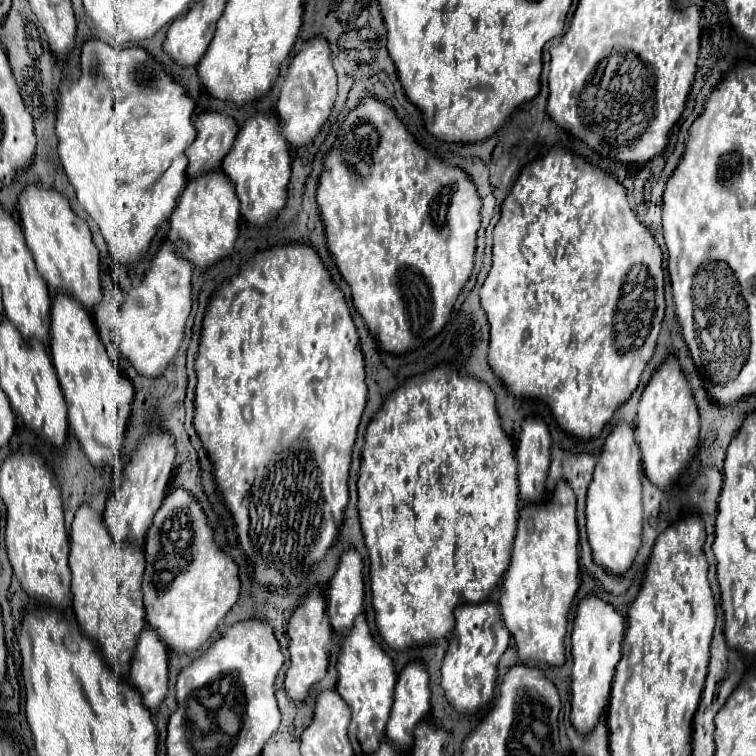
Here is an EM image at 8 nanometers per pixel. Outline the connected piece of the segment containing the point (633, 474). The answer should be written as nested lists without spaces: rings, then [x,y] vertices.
[[[620,421],[604,441],[586,501],[588,541],[594,553],[594,561],[614,575],[622,575],[632,565],[634,555],[640,547],[640,533],[642,533],[640,475],[642,475],[642,461],[638,443],[634,439],[634,429],[626,421]]]

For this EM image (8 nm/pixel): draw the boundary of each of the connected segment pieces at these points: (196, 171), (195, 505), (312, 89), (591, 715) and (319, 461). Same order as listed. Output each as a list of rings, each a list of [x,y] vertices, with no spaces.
[[[204,111],[196,115],[194,125],[196,139],[186,153],[190,159],[188,177],[196,177],[204,171],[220,167],[238,131],[236,121],[222,111]]]
[[[174,487],[164,497],[160,509],[154,515],[154,521],[146,533],[144,545],[146,557],[146,573],[142,583],[144,593],[144,609],[146,623],[160,633],[160,639],[178,653],[192,653],[200,649],[216,631],[226,613],[234,607],[240,593],[240,569],[232,557],[228,557],[214,541],[214,529],[208,525],[208,517],[204,515],[196,497],[182,489]]]
[[[320,35],[304,41],[300,51],[292,57],[286,73],[280,97],[276,103],[276,113],[280,119],[282,133],[292,147],[300,147],[316,137],[324,121],[328,119],[336,99],[336,71],[332,67],[328,41]]]
[[[588,595],[578,603],[572,627],[572,725],[578,733],[590,733],[600,713],[608,705],[614,667],[620,661],[620,645],[624,639],[624,617],[618,609],[596,595]]]
[[[287,243],[270,247],[268,251],[258,251],[240,267],[240,271],[234,277],[230,277],[230,281],[222,283],[222,287],[210,297],[202,321],[200,345],[196,355],[196,379],[198,383],[196,383],[196,401],[194,401],[196,403],[194,427],[202,439],[202,445],[210,455],[214,467],[214,479],[224,497],[224,503],[228,505],[234,517],[238,539],[254,569],[254,577],[264,587],[278,587],[278,589],[296,587],[302,581],[304,571],[308,571],[314,563],[324,559],[326,551],[336,539],[338,527],[342,525],[342,515],[348,503],[346,483],[348,483],[350,457],[356,439],[356,429],[366,405],[364,357],[358,345],[358,333],[352,323],[342,291],[330,279],[314,247],[305,243]]]

